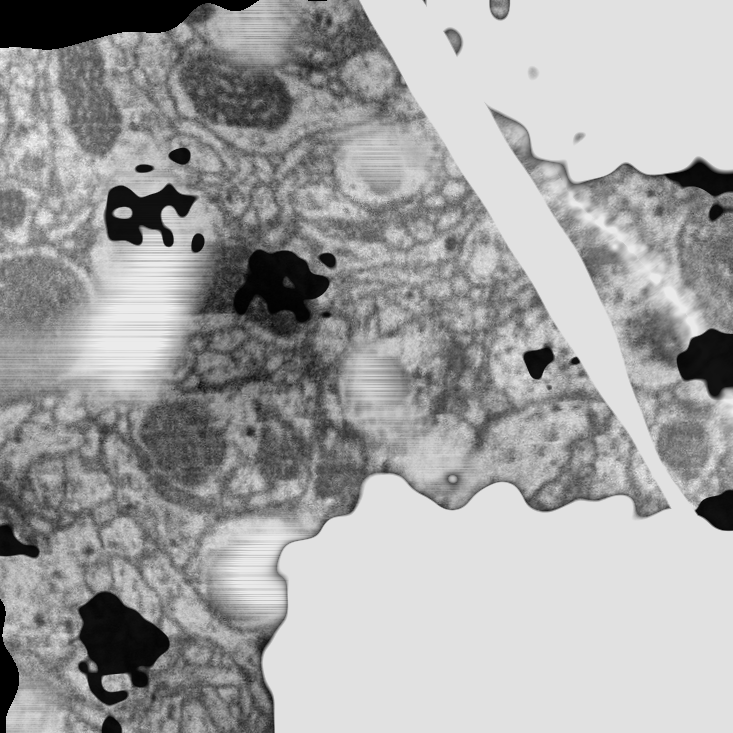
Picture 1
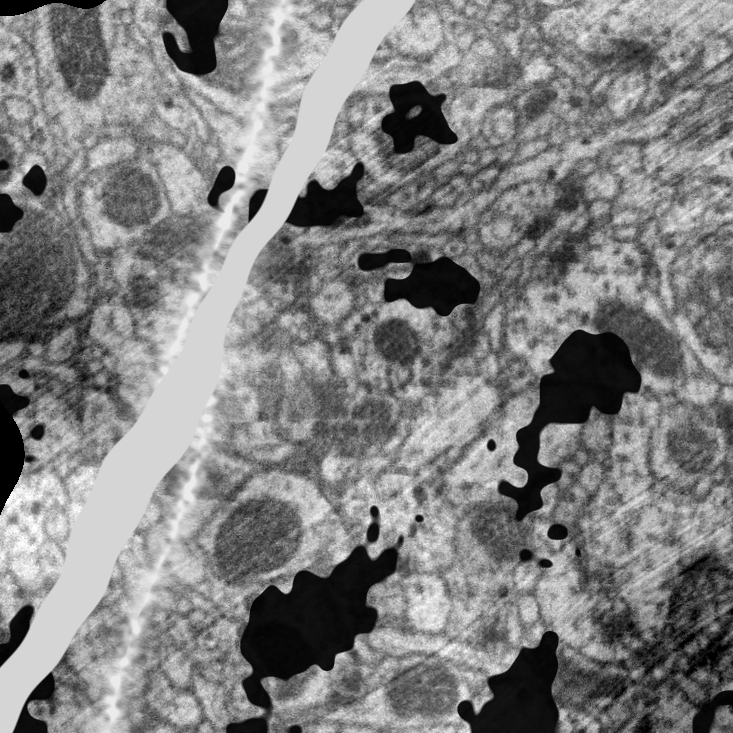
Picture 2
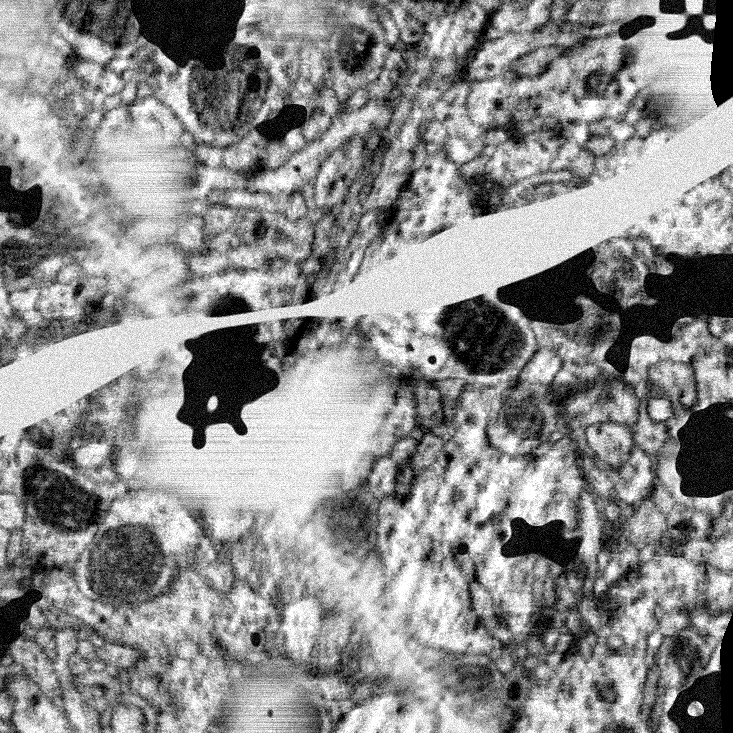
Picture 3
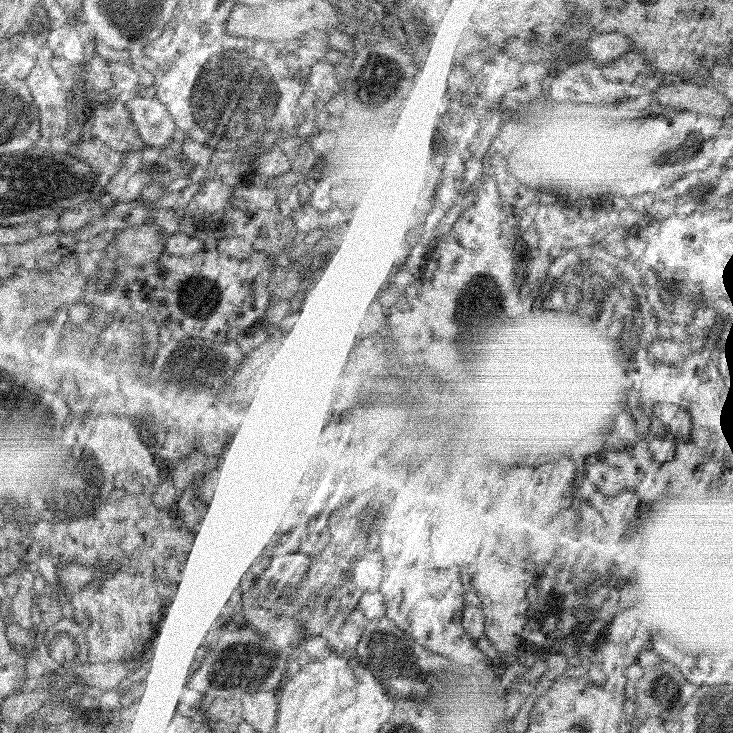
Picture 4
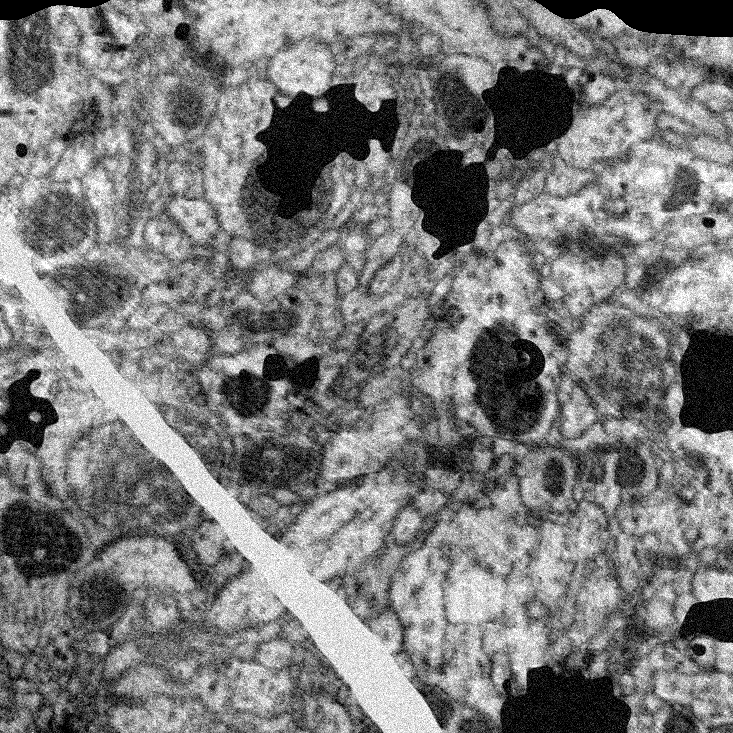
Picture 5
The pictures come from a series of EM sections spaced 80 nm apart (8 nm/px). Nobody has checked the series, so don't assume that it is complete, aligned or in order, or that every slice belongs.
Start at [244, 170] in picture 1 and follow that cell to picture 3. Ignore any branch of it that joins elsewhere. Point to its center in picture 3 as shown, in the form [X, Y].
[98, 75]

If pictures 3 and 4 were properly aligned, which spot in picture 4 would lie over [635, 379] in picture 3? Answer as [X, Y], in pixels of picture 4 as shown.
[637, 417]

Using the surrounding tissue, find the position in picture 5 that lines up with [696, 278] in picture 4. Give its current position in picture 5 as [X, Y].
[724, 324]

